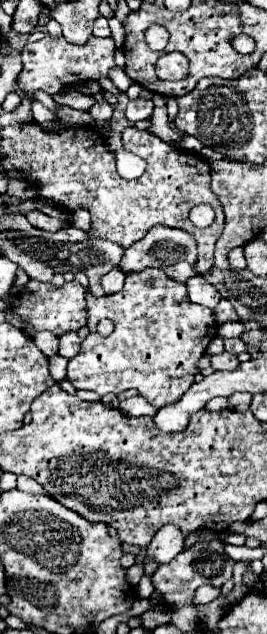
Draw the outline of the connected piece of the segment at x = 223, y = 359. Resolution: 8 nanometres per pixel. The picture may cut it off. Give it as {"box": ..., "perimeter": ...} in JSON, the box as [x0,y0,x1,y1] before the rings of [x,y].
{"box":[211,352,239,370],"perimeter":[[[223,352],[219,356],[211,356],[211,366],[215,370],[233,370],[237,364],[239,364],[239,360],[231,352]]]}

